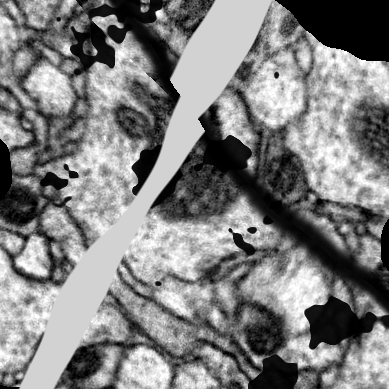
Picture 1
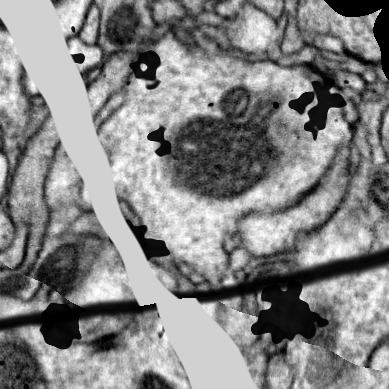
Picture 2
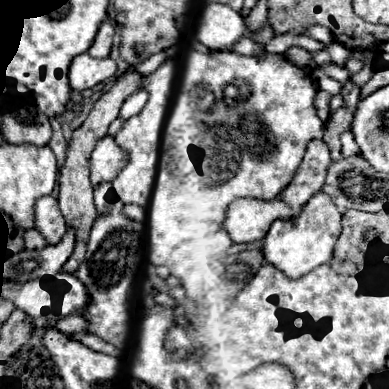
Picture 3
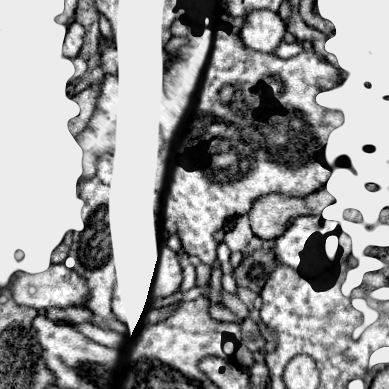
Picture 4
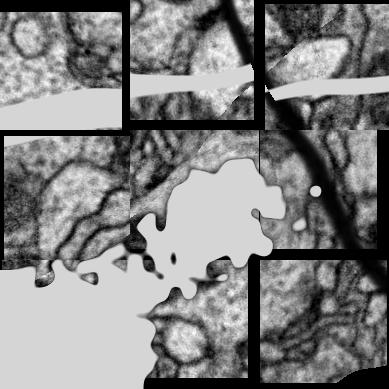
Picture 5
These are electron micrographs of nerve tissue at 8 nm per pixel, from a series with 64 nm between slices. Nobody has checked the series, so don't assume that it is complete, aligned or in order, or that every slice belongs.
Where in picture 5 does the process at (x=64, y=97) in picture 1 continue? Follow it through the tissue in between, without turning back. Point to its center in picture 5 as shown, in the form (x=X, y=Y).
(x=184, y=341)

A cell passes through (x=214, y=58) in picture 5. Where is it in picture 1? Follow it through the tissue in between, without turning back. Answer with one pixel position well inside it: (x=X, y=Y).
(x=285, y=283)

